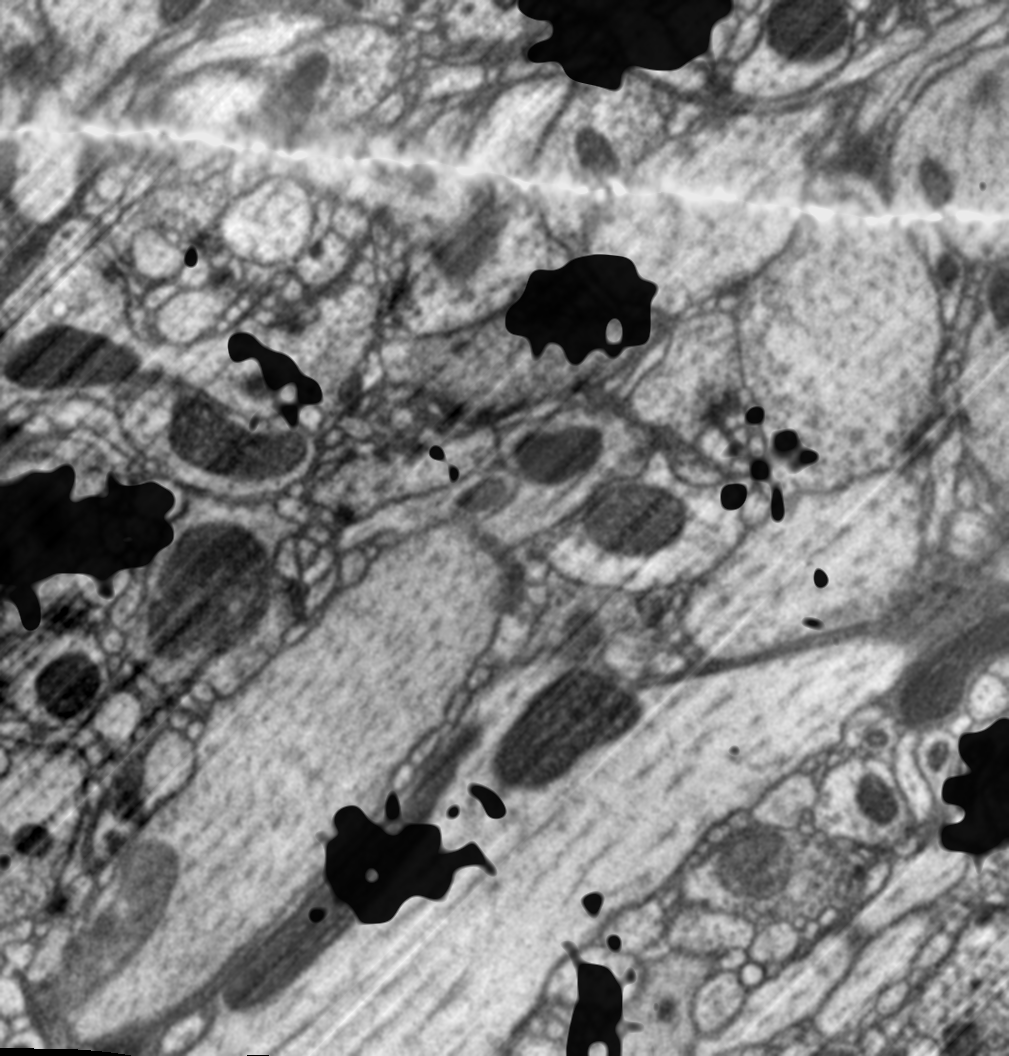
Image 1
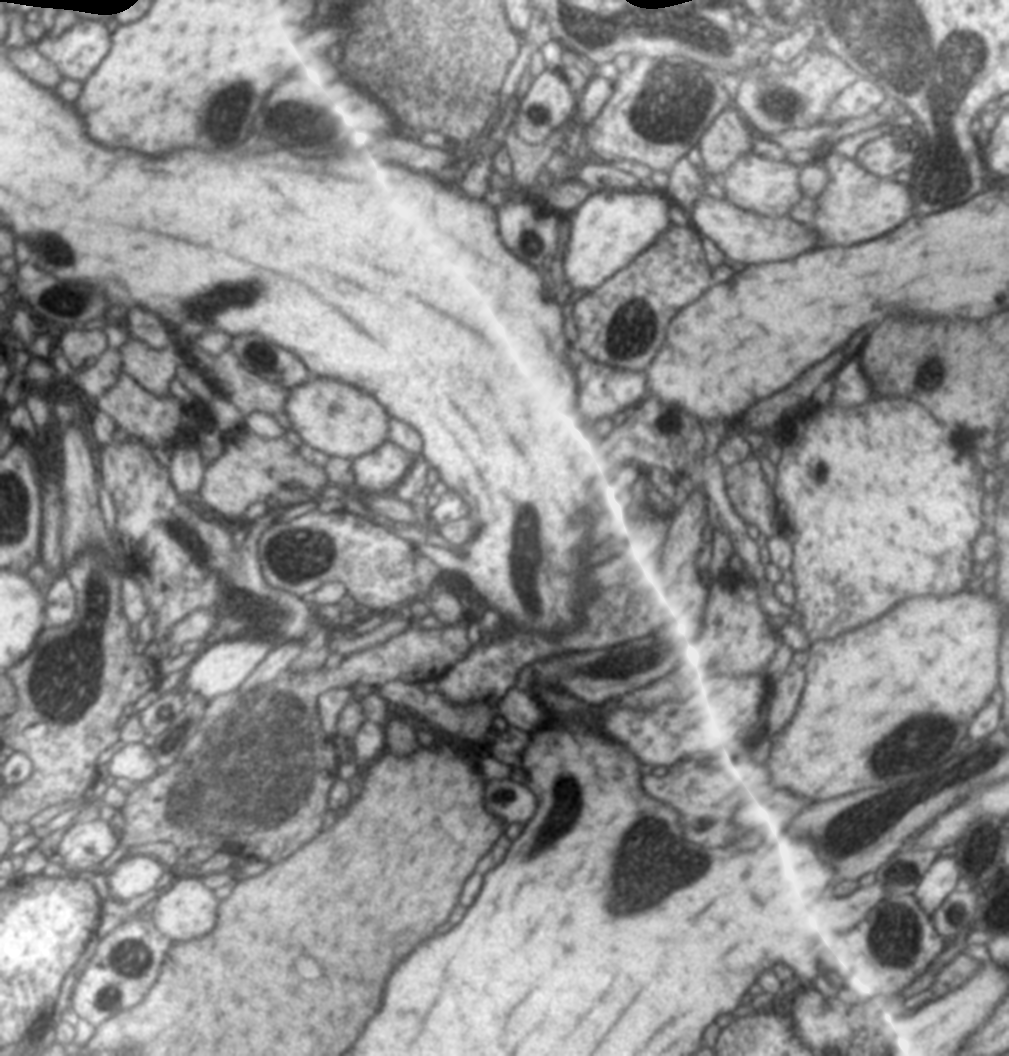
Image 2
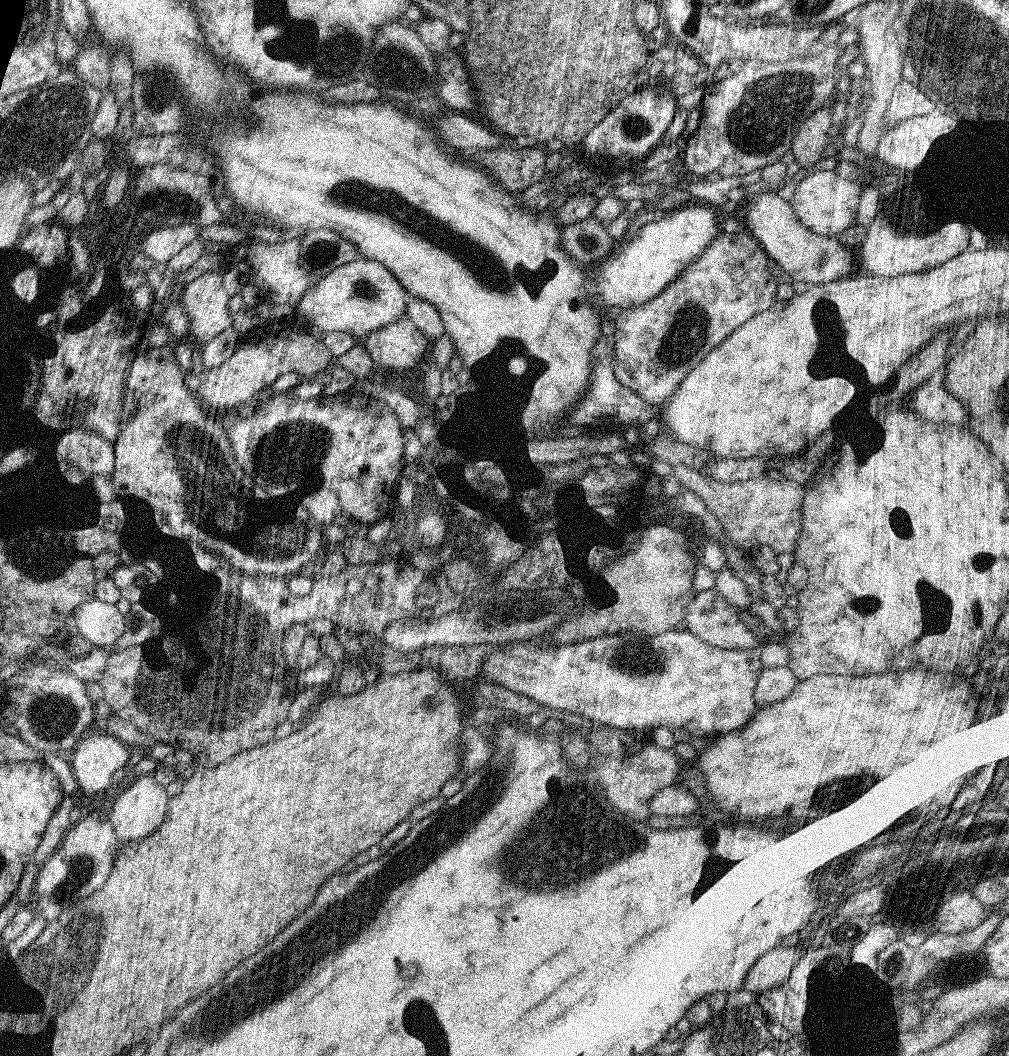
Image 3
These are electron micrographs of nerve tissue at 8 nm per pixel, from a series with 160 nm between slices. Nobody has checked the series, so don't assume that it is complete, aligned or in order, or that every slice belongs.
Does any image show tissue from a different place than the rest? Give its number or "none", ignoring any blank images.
none

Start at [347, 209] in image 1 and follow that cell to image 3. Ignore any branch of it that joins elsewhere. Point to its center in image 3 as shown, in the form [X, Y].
[425, 316]

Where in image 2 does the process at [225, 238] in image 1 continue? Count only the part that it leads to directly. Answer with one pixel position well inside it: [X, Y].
[337, 420]

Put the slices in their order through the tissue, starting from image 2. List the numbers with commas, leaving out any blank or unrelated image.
2, 3, 1

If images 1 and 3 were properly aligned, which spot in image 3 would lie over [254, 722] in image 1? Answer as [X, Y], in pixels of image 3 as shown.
[224, 790]

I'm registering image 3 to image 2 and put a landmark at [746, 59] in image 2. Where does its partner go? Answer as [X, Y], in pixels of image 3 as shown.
[847, 80]

